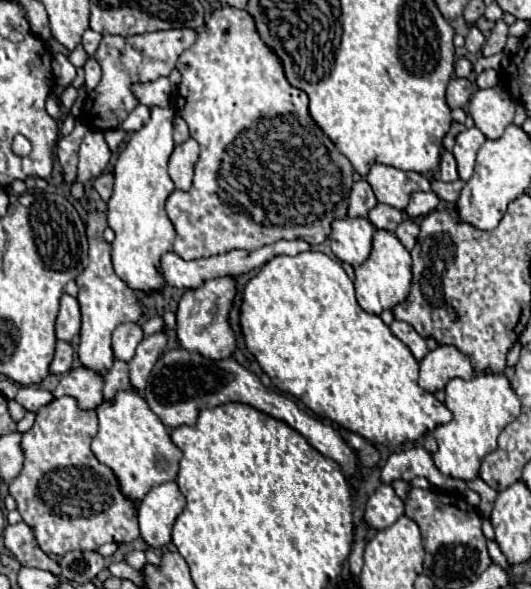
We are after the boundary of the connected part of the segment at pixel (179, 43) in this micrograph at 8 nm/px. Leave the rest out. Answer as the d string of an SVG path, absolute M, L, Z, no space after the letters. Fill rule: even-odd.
M169 29L169 31L155 31L143 33L133 37L119 37L119 35L105 35L97 53L93 55L95 61L101 65L101 81L99 85L87 95L85 99L85 117L83 121L91 129L107 131L119 129L123 119L137 107L137 99L131 93L131 83L137 81L153 81L159 77L169 77L175 69L177 57L189 49L197 39L195 29Z

